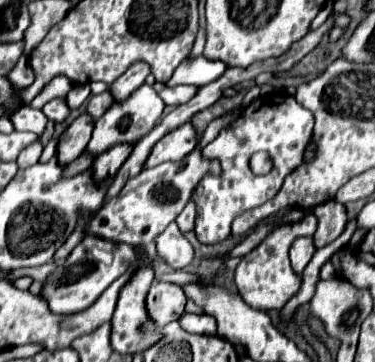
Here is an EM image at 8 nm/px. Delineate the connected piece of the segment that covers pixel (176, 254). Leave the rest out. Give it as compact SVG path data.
M171 223L157 237L157 251L161 259L165 259L173 269L185 269L193 261L193 247L179 231L177 223Z

